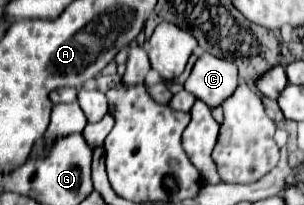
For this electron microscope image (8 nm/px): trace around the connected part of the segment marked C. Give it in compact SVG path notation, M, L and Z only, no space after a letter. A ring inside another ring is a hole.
M203 53L185 81L185 89L207 103L207 107L219 107L237 89L237 65Z

